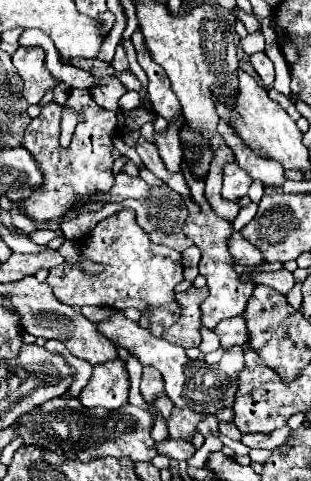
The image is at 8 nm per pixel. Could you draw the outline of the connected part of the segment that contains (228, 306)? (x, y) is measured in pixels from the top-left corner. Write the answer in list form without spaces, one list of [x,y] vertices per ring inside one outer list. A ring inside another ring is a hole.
[[[184,173],[186,177],[186,183],[192,191],[192,199],[198,203],[200,211],[198,215],[190,215],[182,227],[184,235],[188,239],[194,241],[196,247],[202,249],[202,259],[200,259],[200,275],[204,275],[208,279],[208,289],[210,289],[210,295],[208,299],[200,305],[200,311],[202,311],[202,325],[210,331],[214,331],[214,325],[220,323],[222,319],[228,319],[228,317],[236,317],[236,315],[242,315],[244,313],[244,305],[248,303],[248,297],[252,297],[252,289],[254,285],[252,283],[242,283],[234,271],[234,259],[230,257],[228,253],[228,239],[232,235],[232,225],[228,221],[224,221],[222,217],[218,217],[212,207],[208,205],[206,197],[204,197],[204,183],[198,181],[194,177],[194,173]]]

